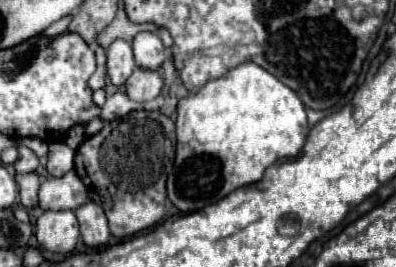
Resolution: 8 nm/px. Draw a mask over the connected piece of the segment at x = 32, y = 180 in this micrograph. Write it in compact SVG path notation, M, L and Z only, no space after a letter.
M26 173L18 175L18 187L20 187L20 201L24 207L32 209L38 207L38 189L40 189L40 179L36 173Z

